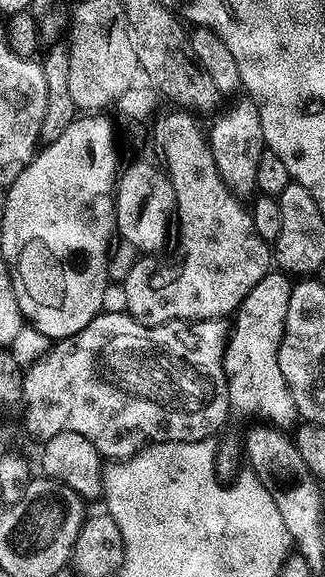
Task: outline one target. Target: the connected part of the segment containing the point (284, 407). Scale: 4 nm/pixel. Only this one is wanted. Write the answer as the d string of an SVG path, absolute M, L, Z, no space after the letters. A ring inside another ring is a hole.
M270 272L255 284L255 288L251 288L251 292L247 292L232 315L223 360L230 407L237 409L238 406L243 413L254 414L257 417L254 419L264 420L278 428L292 427L299 418L291 388L287 388L287 380L283 380L283 372L279 372L277 359L277 345L283 340L285 331L290 289L290 275Z

